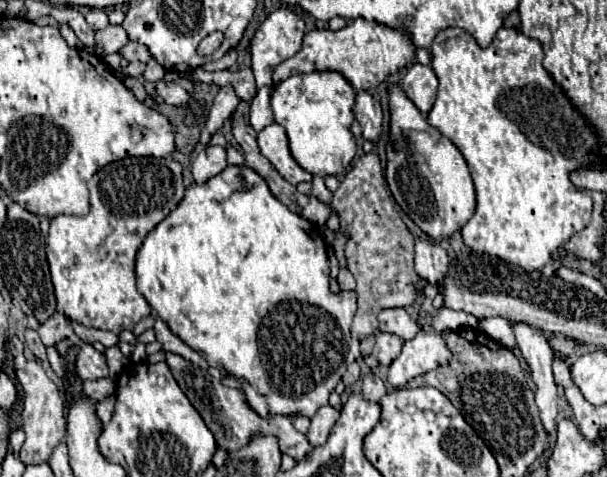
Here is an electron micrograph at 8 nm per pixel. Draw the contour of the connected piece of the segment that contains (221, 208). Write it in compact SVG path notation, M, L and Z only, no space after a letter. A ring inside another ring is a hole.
M229 165L219 175L211 177L207 183L197 185L193 183L187 187L183 201L177 205L177 209L165 217L143 241L139 253L137 253L137 289L147 299L151 309L169 325L169 329L183 339L191 349L197 353L203 353L209 361L219 363L231 377L247 381L255 387L259 395L265 397L265 405L269 415L305 415L313 417L315 411L323 405L327 405L331 391L341 381L345 369L359 357L359 347L353 345L349 325L357 309L357 295L353 291L331 291L331 275L329 275L329 259L327 259L327 243L319 235L317 227L309 223L305 217L293 213L287 205L283 205L277 197L271 195L265 179L253 171L247 165Z

